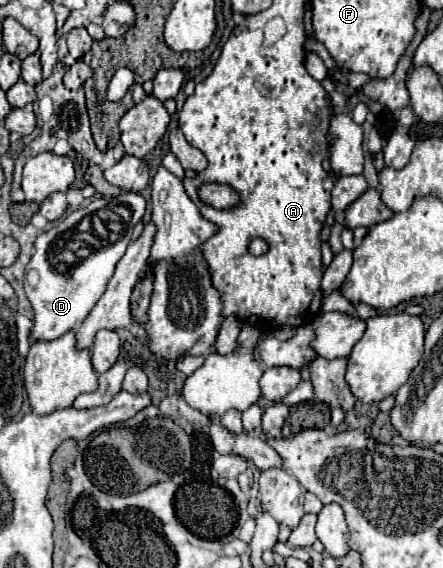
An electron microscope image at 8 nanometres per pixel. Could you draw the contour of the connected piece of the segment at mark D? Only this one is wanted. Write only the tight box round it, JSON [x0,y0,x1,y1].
[25,192,147,340]

